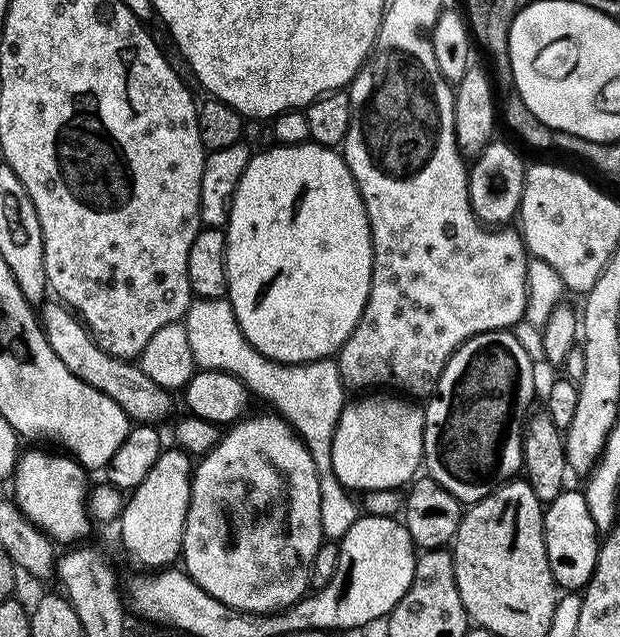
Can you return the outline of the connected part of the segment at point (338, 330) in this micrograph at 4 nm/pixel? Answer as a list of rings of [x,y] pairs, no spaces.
[[[308,142],[301,143],[300,145],[292,145],[291,147],[284,147],[281,145],[270,145],[267,151],[251,154],[248,165],[244,169],[244,177],[240,177],[240,185],[236,189],[236,197],[232,201],[232,209],[230,210],[230,220],[226,222],[226,280],[228,281],[228,289],[226,290],[228,301],[232,305],[232,309],[236,313],[236,321],[238,327],[244,333],[246,340],[252,344],[257,351],[264,353],[264,357],[275,359],[277,363],[311,363],[317,359],[331,358],[341,347],[342,342],[350,337],[353,333],[354,327],[360,321],[360,317],[364,313],[364,305],[370,296],[370,282],[372,281],[372,273],[374,272],[374,250],[372,249],[372,241],[370,240],[370,222],[366,216],[364,209],[364,201],[358,192],[356,181],[352,177],[352,173],[348,169],[345,158],[333,147],[322,147],[319,143]]]

